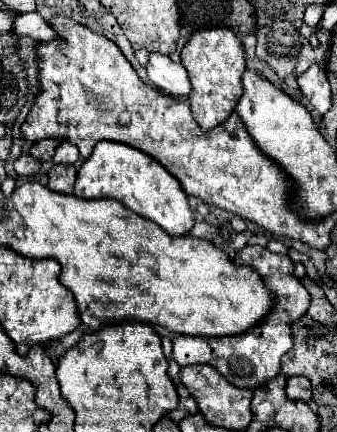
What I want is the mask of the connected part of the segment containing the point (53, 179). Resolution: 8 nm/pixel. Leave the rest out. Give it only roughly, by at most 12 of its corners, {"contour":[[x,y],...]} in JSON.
{"contour":[[53,165],[49,189],[73,193],[77,169],[73,165]]}

